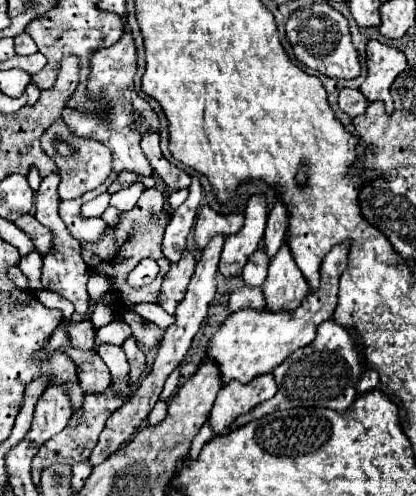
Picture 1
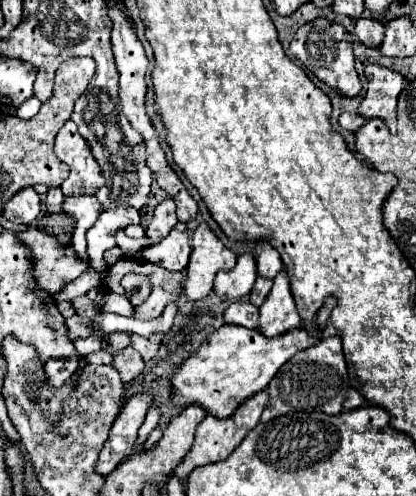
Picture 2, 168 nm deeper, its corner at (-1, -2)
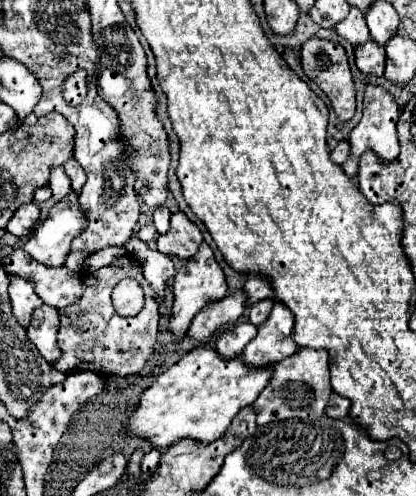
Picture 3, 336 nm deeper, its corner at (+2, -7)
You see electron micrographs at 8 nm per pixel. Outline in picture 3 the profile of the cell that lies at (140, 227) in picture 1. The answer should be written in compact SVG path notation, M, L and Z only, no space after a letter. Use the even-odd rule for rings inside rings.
M125 278L113 288L113 306L119 316L135 316L143 306L143 290L137 280Z

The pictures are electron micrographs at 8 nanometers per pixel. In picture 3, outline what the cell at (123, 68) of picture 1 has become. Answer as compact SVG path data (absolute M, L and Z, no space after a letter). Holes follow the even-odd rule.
M71 156L71 158L63 164L63 170L65 170L65 174L71 178L73 190L75 190L75 192L81 192L83 184L87 182L87 174L85 174L85 170L81 168L81 164L75 160L75 156Z

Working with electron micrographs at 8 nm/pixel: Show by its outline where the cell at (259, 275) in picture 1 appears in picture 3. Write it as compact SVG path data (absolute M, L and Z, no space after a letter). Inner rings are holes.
M271 298L255 302L255 304L251 306L251 312L249 312L249 322L255 324L255 326L259 326L259 324L269 316L269 312L271 312L271 304L273 304Z

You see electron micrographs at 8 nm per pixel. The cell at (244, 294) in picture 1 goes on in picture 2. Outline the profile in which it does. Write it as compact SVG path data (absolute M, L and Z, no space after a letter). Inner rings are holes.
M234 301L224 311L224 323L240 325L246 329L258 329L258 309L246 301Z

